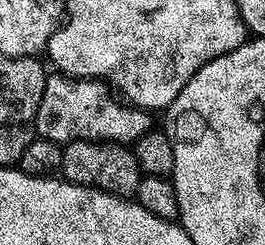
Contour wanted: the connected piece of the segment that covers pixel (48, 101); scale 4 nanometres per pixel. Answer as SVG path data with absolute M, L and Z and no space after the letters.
M66 75L48 76L45 91L41 95L41 107L37 107L35 133L38 136L66 143L68 141L115 141L119 145L130 146L141 135L153 127L152 114L145 109L120 99L104 82L98 79L76 79Z

